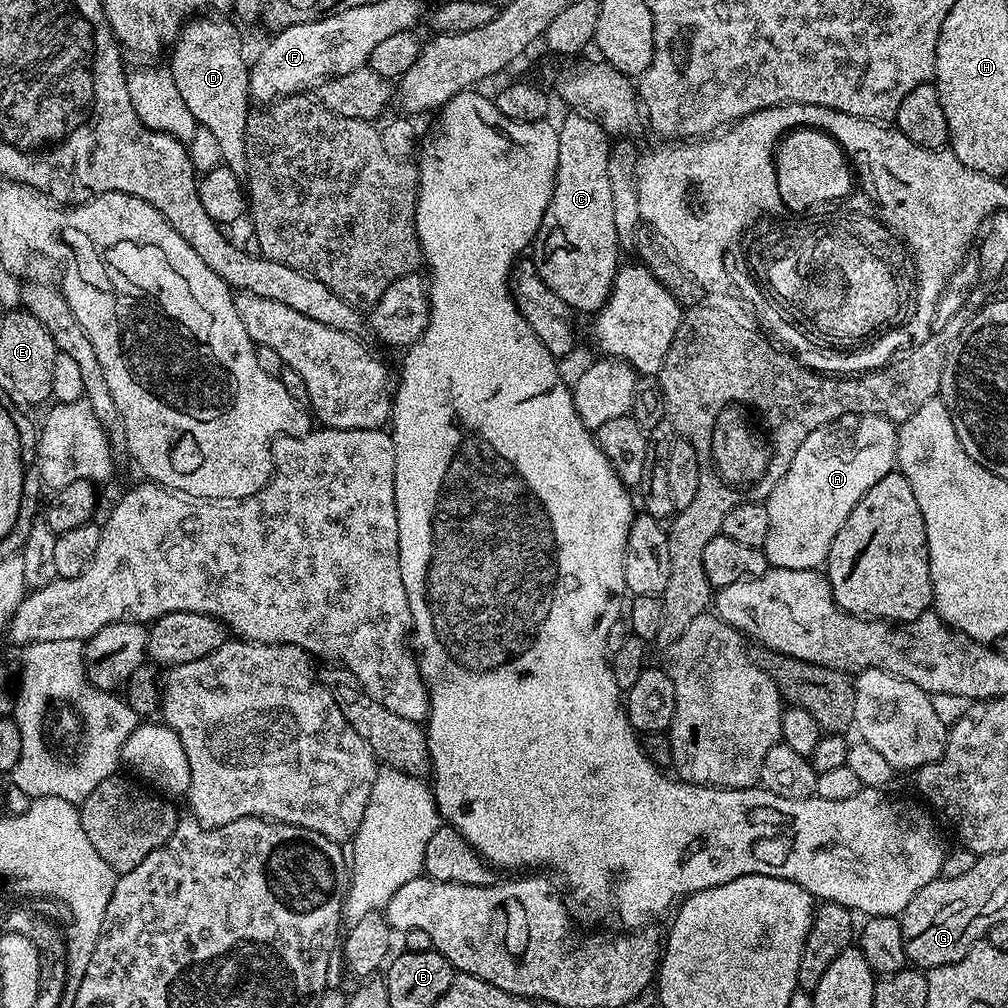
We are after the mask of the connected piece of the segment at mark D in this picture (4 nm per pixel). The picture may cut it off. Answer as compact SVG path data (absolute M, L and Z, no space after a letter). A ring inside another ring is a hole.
M196 16L185 23L171 47L168 69L190 114L217 139L223 167L233 170L242 180L248 173L245 134L250 115L250 66L244 58L241 29L233 21L210 19Z

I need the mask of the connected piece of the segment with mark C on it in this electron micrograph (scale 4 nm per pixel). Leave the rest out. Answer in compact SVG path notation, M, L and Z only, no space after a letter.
M568 114L558 124L558 170L556 181L552 187L552 197L548 203L546 214L542 218L542 226L538 230L534 243L530 248L530 259L536 263L536 272L577 313L595 314L608 300L612 293L612 283L616 270L622 260L620 239L614 230L614 206L610 202L610 174L608 173L608 157L610 155L609 133L605 132L598 121L587 114Z

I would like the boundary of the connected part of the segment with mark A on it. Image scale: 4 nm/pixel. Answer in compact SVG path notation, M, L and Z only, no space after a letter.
M871 414L861 415L857 420L860 421L857 422L856 429L849 436L842 437L837 444L832 444L831 438L824 436L824 428L810 433L806 442L798 446L798 454L794 454L790 470L782 474L778 486L774 486L774 490L769 493L766 507L770 514L770 530L766 530L763 549L764 557L768 559L771 567L786 570L819 569L827 561L834 534L838 534L838 530L842 530L842 522L850 518L850 510L858 506L858 502L866 494L866 490L874 486L874 482L882 482L882 478L886 478L886 474L896 468L897 425L885 416Z

